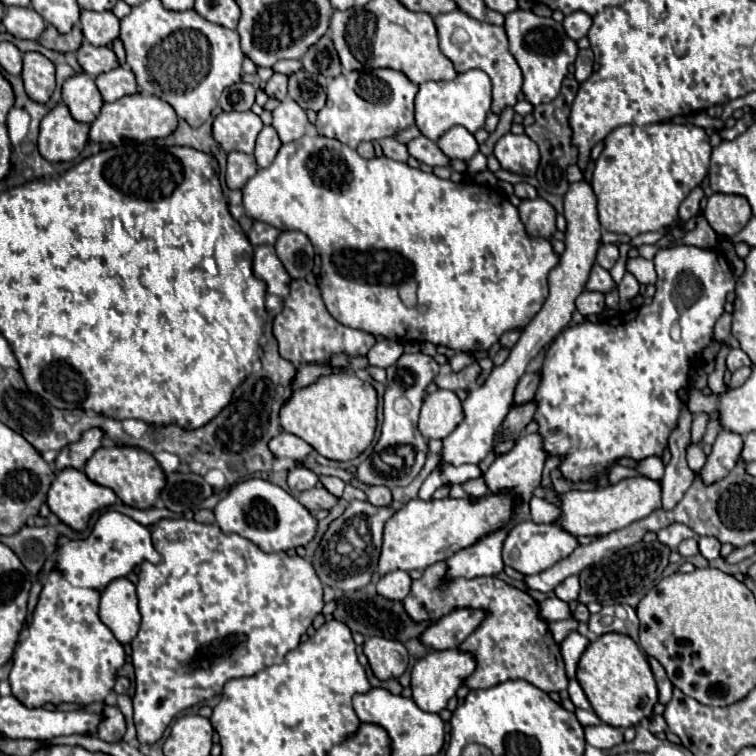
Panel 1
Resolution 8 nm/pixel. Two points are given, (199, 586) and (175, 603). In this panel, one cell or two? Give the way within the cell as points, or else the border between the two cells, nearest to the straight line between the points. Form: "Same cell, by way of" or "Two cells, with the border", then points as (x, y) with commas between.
Same cell, by way of (194, 584), (169, 595)

